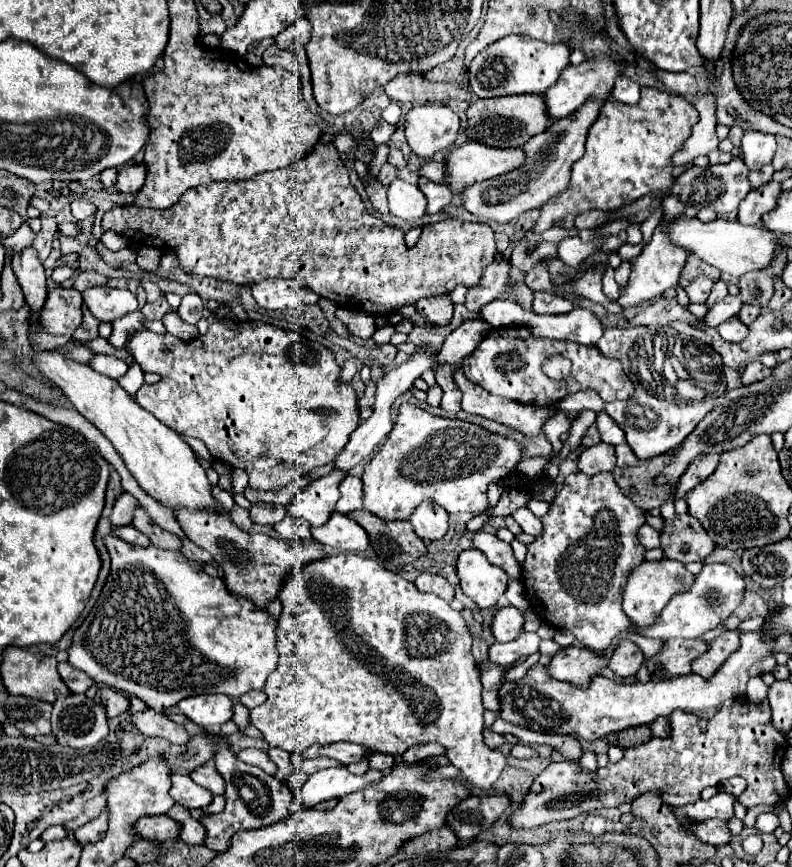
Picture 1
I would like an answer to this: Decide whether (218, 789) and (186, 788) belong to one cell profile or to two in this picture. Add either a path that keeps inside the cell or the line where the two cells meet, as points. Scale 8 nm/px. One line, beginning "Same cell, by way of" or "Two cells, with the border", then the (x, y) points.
Two cells, with the border (189, 775), (198, 785), (201, 785), (202, 787), (204, 787), (204, 789), (207, 789), (210, 793), (213, 793), (213, 796)

